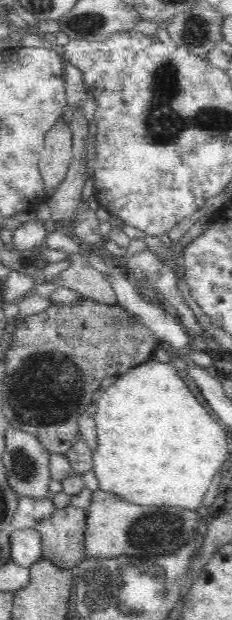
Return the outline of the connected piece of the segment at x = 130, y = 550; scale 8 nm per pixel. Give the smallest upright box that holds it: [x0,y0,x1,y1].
[83,489,202,558]

